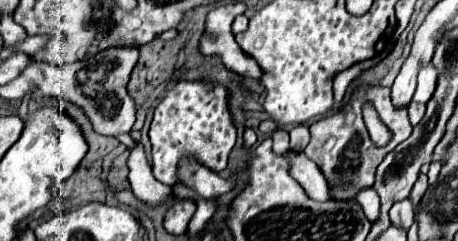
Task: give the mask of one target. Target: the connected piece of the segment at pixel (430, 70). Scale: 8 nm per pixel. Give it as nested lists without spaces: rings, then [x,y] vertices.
[[[430,63],[430,65],[420,69],[418,87],[416,87],[416,93],[414,93],[412,101],[416,101],[416,103],[428,103],[428,99],[434,93],[434,89],[436,89],[436,69]]]

